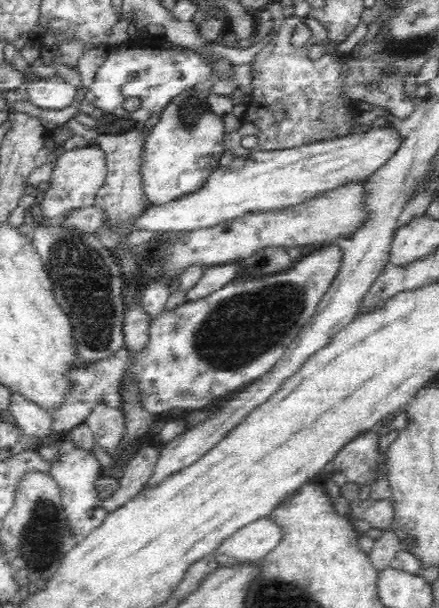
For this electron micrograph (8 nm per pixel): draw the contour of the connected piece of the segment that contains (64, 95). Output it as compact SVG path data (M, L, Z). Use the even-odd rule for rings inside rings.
M38 78L27 85L29 100L48 109L66 109L74 103L78 89L74 83L63 79Z

